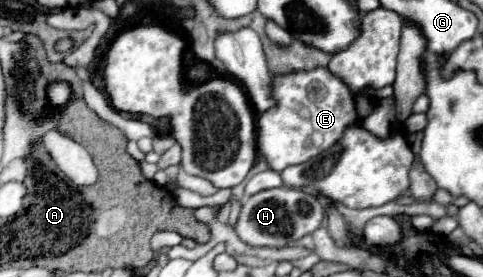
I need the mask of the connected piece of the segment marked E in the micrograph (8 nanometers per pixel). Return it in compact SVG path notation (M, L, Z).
M319 66L313 70L277 74L271 86L275 106L261 112L257 120L257 154L267 160L271 170L281 172L291 164L307 162L339 142L349 126L361 122L355 110L355 96L339 76L329 72L329 68Z

